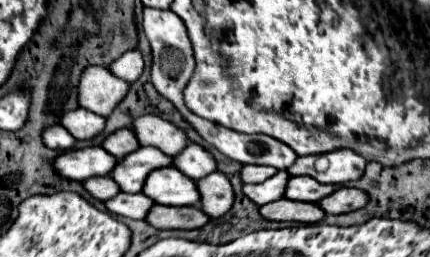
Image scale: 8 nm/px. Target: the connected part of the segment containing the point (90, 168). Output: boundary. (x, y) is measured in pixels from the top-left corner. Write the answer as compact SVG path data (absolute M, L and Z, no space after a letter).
M102 147L70 149L56 157L56 171L74 181L86 181L94 175L108 175L116 167L116 157Z

